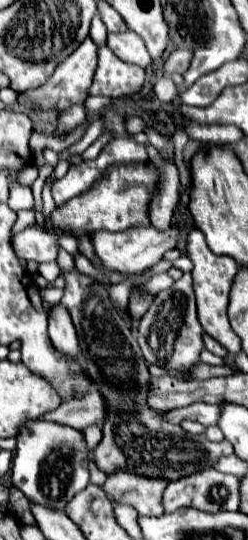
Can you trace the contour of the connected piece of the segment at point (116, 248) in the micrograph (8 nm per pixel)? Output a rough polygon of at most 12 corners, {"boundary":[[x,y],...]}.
{"boundary":[[154,226],[94,232],[90,242],[106,272],[152,268],[178,240]]}

